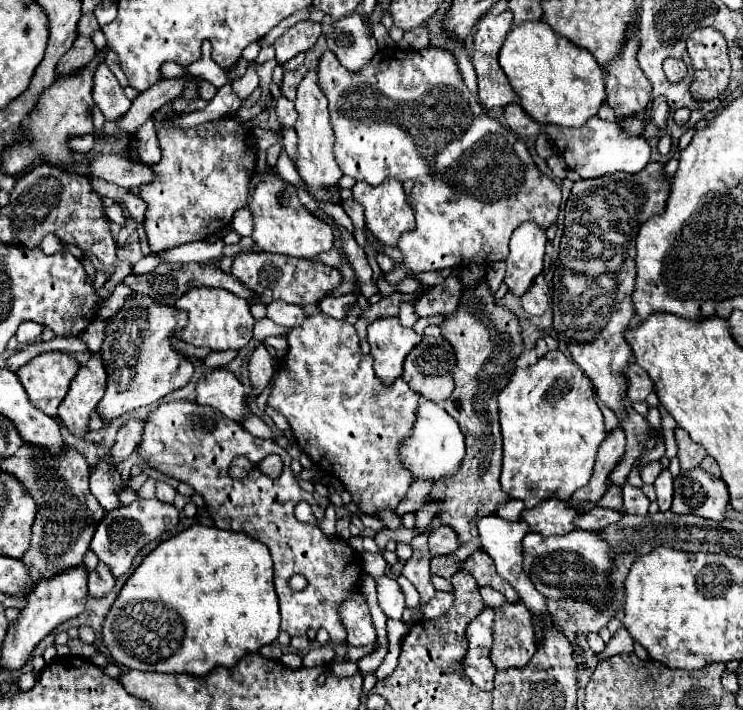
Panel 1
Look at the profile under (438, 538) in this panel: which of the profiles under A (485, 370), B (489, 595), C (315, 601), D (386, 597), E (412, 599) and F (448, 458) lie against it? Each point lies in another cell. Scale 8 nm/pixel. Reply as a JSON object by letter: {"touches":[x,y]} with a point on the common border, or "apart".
{"A":{"touches":[454,531]},"B":"apart","C":"apart","D":"apart","E":"apart","F":"apart"}

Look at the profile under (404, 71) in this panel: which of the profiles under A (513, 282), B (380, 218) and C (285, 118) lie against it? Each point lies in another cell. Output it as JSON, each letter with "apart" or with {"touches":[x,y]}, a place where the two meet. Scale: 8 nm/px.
{"A":{"touches":[516,228]},"B":{"touches":[414,219]},"C":"apart"}

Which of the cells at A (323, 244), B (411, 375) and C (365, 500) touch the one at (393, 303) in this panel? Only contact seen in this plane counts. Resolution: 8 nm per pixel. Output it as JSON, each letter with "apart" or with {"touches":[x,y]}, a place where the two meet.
{"A":"apart","B":"apart","C":{"touches":[356,331]}}

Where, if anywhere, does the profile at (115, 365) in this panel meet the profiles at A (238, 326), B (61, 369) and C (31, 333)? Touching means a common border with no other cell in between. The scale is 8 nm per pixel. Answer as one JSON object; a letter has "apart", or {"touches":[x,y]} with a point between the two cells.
{"A":{"touches":[185,321]},"B":"apart","C":"apart"}

